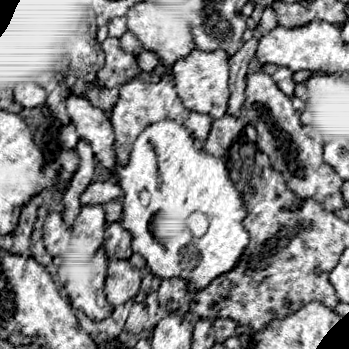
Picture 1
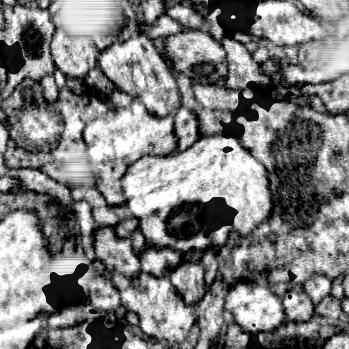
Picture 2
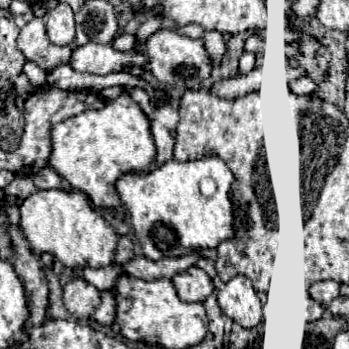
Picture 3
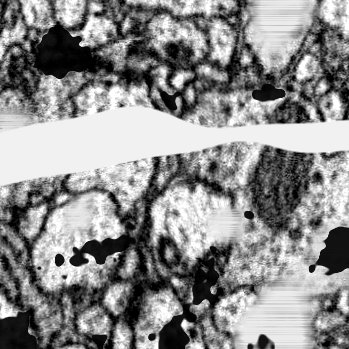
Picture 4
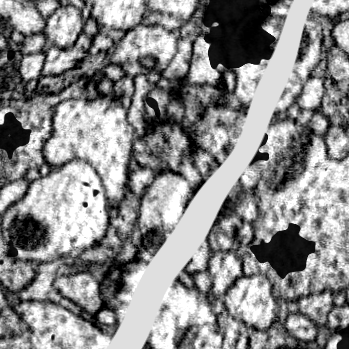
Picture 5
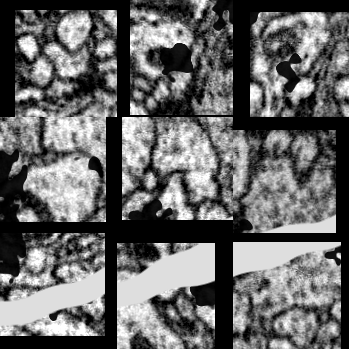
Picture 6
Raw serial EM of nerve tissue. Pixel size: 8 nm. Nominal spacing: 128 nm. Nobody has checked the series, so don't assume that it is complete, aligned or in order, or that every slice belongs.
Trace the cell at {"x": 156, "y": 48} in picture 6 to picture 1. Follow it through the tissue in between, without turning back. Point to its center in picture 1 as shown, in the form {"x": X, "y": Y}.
{"x": 296, "y": 151}

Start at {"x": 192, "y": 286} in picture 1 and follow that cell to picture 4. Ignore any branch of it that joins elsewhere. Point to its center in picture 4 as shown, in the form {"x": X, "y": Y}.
{"x": 191, "y": 218}

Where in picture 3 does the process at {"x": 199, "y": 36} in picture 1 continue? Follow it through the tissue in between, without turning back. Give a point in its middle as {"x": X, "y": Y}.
{"x": 95, "y": 21}

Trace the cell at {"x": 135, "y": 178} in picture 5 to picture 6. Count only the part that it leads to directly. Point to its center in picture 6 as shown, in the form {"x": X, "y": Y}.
{"x": 151, "y": 181}

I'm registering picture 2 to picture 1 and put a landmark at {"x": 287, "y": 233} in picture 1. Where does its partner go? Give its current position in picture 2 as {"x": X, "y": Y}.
{"x": 297, "y": 154}

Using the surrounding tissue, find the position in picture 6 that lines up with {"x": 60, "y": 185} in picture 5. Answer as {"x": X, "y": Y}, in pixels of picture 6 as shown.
{"x": 61, "y": 172}

